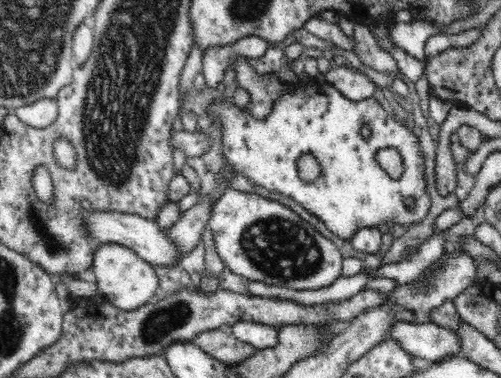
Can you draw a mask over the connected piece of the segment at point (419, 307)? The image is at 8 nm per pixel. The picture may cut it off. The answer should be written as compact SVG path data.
M444 251L420 277L398 284L392 289L388 299L396 309L410 311L413 314L411 321L414 323L426 323L432 321L430 314L434 309L438 309L446 300L453 300L467 287L476 285L476 277L477 261L470 254L466 251Z

